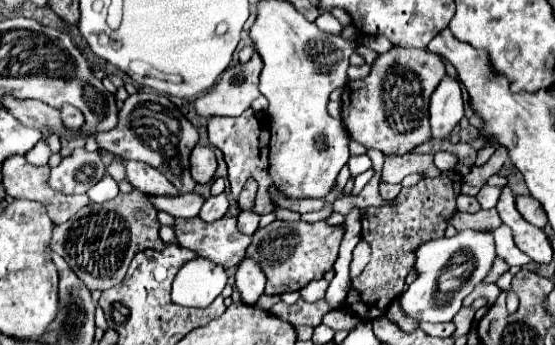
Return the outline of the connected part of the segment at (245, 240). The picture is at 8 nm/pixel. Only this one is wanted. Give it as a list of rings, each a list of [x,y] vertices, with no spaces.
[[[194,216],[194,218],[176,218],[174,220],[174,234],[176,234],[176,240],[178,240],[180,246],[184,246],[188,250],[194,250],[194,252],[198,252],[198,256],[208,258],[214,264],[224,266],[224,268],[238,266],[242,262],[242,258],[244,258],[246,248],[252,242],[250,236],[238,232],[234,216],[224,216],[218,222],[202,222],[200,216]]]

